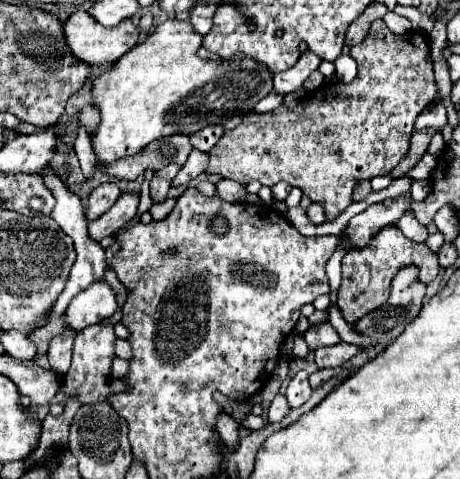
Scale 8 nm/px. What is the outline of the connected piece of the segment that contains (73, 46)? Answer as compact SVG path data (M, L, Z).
M78 10L70 14L68 20L64 20L64 36L66 36L66 46L70 48L70 52L74 52L78 60L90 66L102 66L116 62L122 54L126 54L126 50L134 48L138 40L138 26L132 20L122 20L118 28L104 28L86 10Z

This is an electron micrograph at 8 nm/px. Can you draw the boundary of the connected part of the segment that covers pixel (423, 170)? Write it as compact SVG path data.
M424 154L422 160L408 172L408 176L412 176L414 180L430 178L434 174L434 170L436 170L436 164L438 164L438 160L432 154Z

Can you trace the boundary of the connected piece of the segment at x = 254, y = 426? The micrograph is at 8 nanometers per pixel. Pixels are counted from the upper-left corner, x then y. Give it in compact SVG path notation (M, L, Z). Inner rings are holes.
M250 414L249 416L243 419L243 421L239 424L239 426L254 431L259 430L268 423L270 423L270 421L268 420L267 417L254 416L253 414Z

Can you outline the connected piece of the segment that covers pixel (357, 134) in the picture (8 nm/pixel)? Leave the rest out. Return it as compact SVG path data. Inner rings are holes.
M376 20L370 26L366 40L352 46L350 56L358 64L358 76L352 84L324 84L322 88L306 94L294 110L276 108L274 112L266 114L250 112L234 130L224 132L220 142L208 152L210 162L206 174L218 174L244 186L252 180L258 180L264 186L274 186L284 180L290 186L298 186L312 202L324 206L326 222L336 220L352 202L352 188L358 182L390 174L392 168L408 154L414 120L436 98L428 38L422 32L410 30L404 34L394 34L388 30L384 20Z

